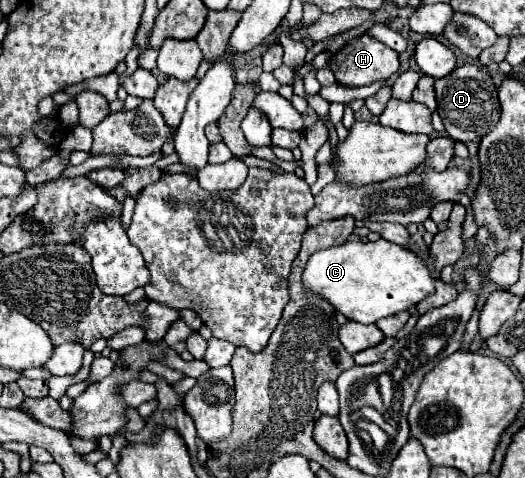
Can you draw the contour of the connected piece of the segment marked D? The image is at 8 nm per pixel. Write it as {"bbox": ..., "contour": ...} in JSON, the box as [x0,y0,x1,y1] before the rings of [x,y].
{"bbox":[436,65,500,141],"contour":[[[462,65],[454,69],[450,75],[436,79],[436,99],[438,99],[438,115],[444,121],[446,133],[456,141],[474,141],[482,139],[500,117],[500,103],[496,95],[496,85],[486,69],[476,65]]]}

